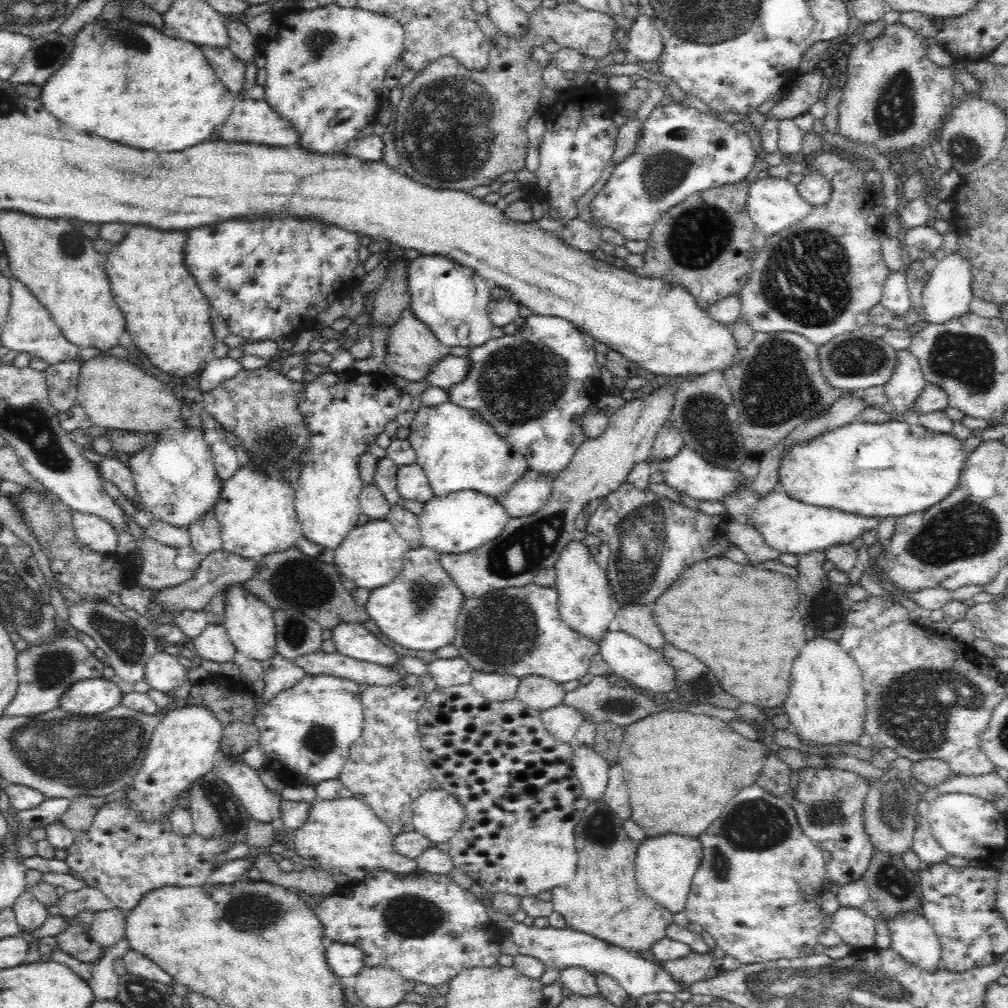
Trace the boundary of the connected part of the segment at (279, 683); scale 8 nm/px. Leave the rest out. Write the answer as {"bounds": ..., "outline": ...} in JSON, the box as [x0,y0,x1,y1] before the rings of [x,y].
{"bounds":[260,653,304,703],"outline":[[[276,653],[272,660],[272,666],[262,676],[265,687],[260,699],[267,703],[277,694],[298,684],[304,675],[304,669],[295,666],[290,660]]]}

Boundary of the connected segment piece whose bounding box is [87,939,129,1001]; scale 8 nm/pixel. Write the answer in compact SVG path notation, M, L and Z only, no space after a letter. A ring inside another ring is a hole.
M124 939L104 950L102 956L92 963L92 976L87 983L92 989L95 1001L115 1001L117 999L119 976L114 971L114 961L121 959L128 949L128 943Z

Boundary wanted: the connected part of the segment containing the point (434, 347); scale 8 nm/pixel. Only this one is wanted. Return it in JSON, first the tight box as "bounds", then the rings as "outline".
{"bounds":[383,306,450,382],"outline":[[[408,306],[400,312],[400,318],[389,330],[383,364],[392,370],[395,377],[402,377],[408,382],[424,382],[428,375],[428,368],[449,352],[450,347],[442,344],[431,328],[428,328],[424,321],[416,318],[415,313]]]}

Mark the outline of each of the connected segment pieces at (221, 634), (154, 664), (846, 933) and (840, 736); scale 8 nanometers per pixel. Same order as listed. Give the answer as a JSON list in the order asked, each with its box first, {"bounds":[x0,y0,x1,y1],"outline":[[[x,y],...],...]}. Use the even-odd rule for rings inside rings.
[{"bounds":[194,624,235,664],"outline":[[[207,624],[204,630],[194,638],[195,655],[212,662],[223,664],[234,662],[235,644],[230,640],[224,625]]]},{"bounds":[142,649,187,693],"outline":[[[159,649],[144,664],[142,680],[150,688],[168,693],[182,686],[187,678],[185,668],[178,662],[177,658]]]},{"bounds":[827,907,876,950],"outline":[[[838,907],[831,914],[827,926],[836,932],[846,944],[856,950],[874,946],[876,920],[869,918],[860,908]]]},{"bounds":[782,638,866,745],"outline":[[[814,638],[806,642],[792,666],[790,678],[790,696],[786,697],[782,708],[791,722],[791,729],[797,732],[799,738],[807,738],[818,745],[836,744],[836,742],[857,742],[862,734],[866,716],[865,688],[863,687],[863,674],[856,661],[848,655],[839,641],[829,638]]]}]

